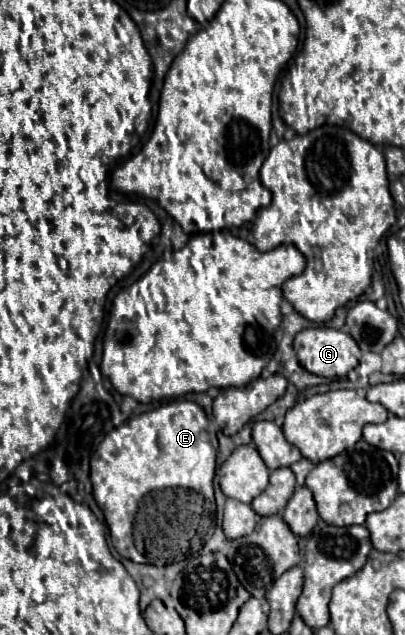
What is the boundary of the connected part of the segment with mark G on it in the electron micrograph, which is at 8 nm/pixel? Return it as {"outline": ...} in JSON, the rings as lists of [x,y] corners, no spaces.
{"outline":[[[314,327],[294,337],[294,351],[304,369],[322,377],[344,377],[358,361],[356,341],[338,329]]]}

